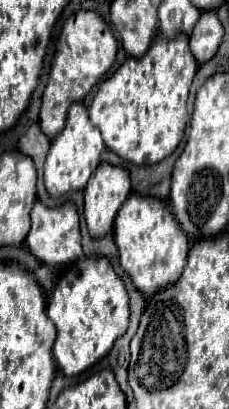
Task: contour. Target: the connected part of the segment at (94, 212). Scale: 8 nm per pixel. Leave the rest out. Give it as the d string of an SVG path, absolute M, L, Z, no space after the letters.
M102 162L102 168L90 176L90 184L84 188L84 218L90 236L104 236L112 230L116 212L130 192L128 170Z

